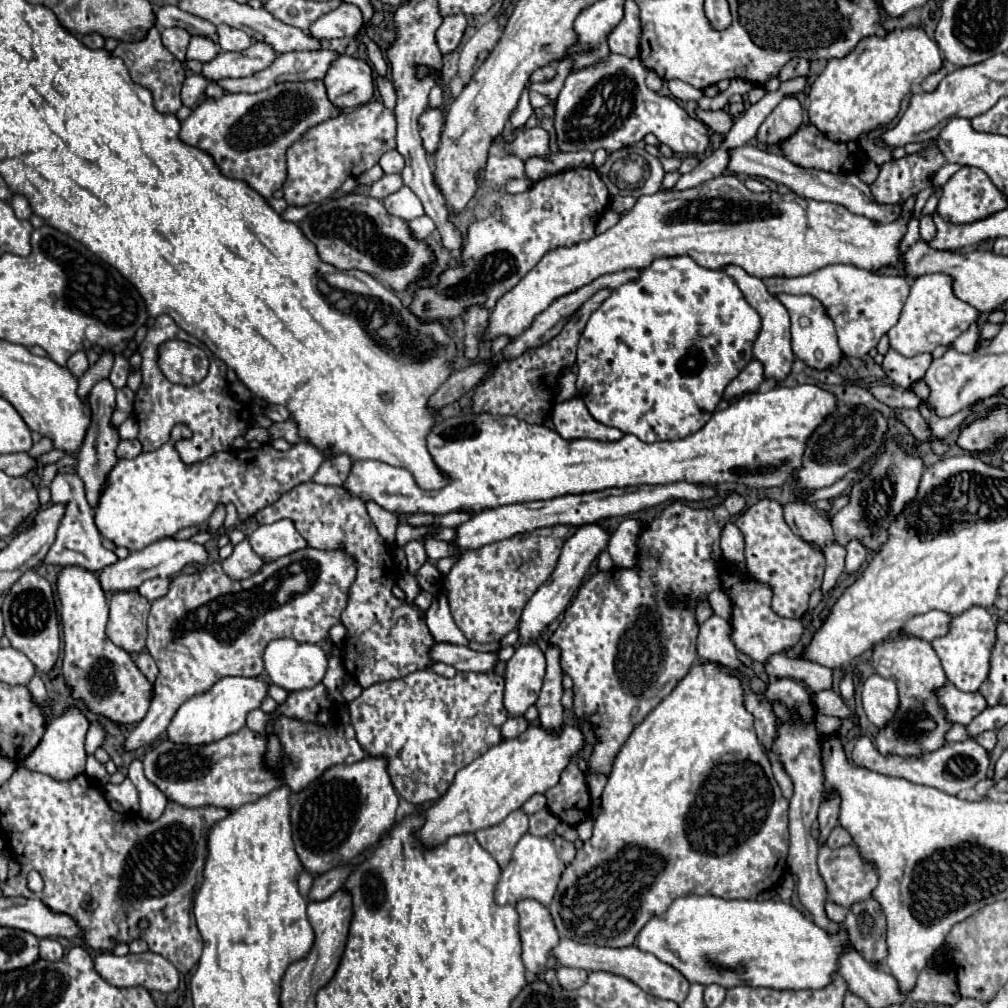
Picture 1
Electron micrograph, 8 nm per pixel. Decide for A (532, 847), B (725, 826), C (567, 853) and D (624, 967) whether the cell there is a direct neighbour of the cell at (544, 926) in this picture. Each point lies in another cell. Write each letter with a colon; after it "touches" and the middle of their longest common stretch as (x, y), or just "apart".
A: touches (532, 899)
B: touches (553, 921)
C: apart
D: touches (554, 946)

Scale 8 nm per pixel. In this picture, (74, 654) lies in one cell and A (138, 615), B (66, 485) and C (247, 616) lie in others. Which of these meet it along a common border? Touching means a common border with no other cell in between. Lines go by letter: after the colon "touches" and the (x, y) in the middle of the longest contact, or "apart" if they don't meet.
A: touches (106, 634)
B: touches (80, 567)
C: touches (148, 708)

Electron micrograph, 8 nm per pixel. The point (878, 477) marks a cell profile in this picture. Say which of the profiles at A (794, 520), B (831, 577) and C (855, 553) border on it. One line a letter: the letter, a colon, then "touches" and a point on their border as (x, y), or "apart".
A: touches (832, 530)
B: touches (839, 543)
C: touches (861, 542)

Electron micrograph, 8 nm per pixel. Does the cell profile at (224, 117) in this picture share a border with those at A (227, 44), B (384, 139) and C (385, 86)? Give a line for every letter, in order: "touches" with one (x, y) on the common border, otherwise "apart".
A: apart
B: touches (298, 139)
C: apart

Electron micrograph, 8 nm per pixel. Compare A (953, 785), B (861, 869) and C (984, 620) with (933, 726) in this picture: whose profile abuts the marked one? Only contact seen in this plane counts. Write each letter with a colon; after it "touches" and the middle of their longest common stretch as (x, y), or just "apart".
A: touches (903, 755)
B: apart
C: touches (940, 662)

